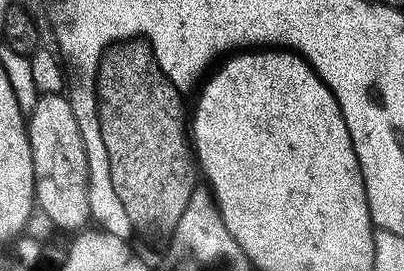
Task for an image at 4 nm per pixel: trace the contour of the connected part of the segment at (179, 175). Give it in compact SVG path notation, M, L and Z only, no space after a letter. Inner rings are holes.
M117 40L104 49L96 71L96 105L98 122L102 126L102 143L106 145L106 154L110 154L110 179L126 215L130 217L135 237L160 251L171 244L174 230L178 230L178 221L186 210L186 202L190 202L190 194L198 187L184 100L182 93L158 66L156 53L147 40Z

